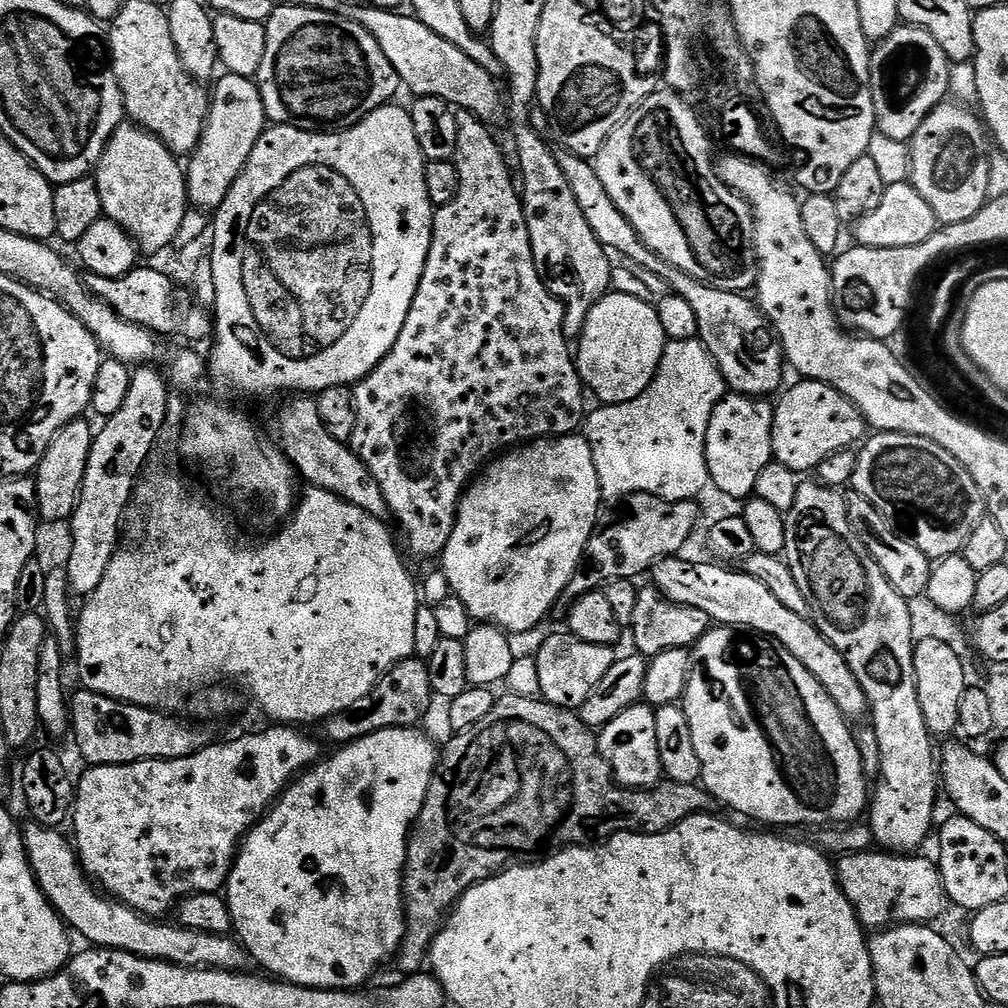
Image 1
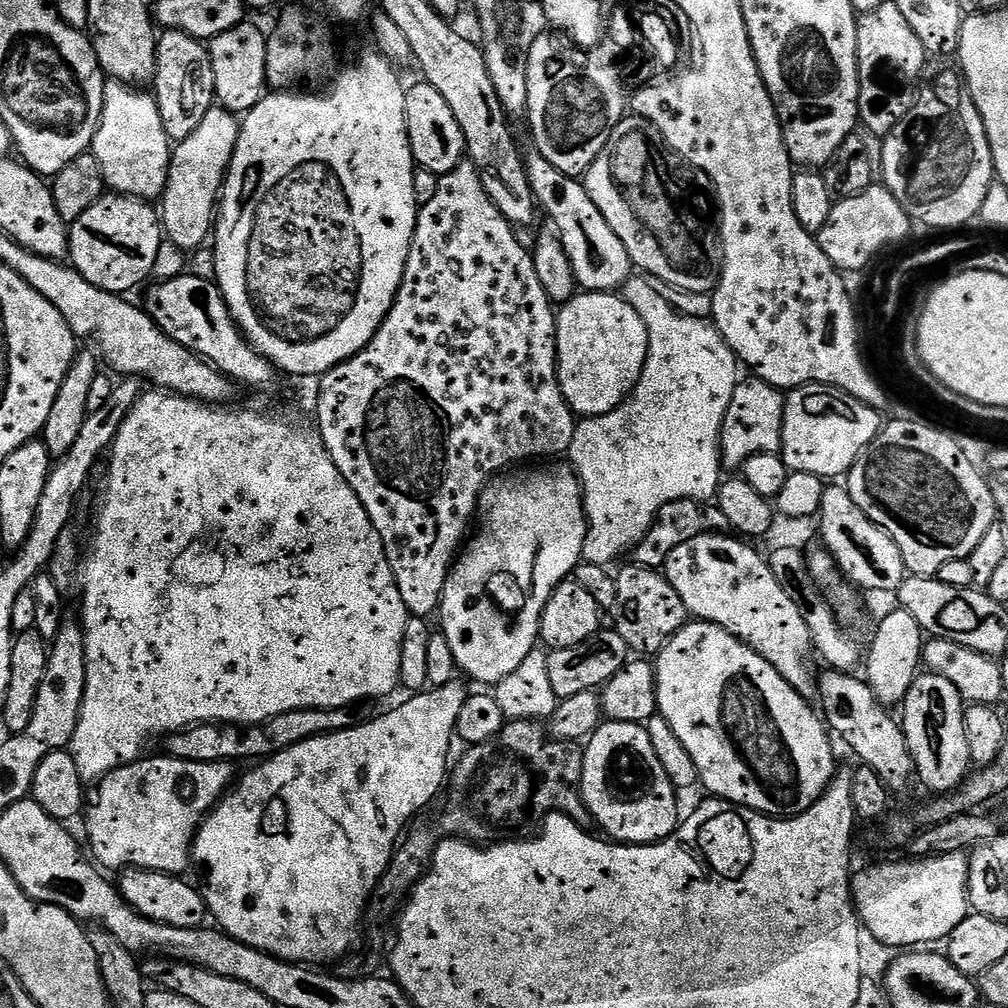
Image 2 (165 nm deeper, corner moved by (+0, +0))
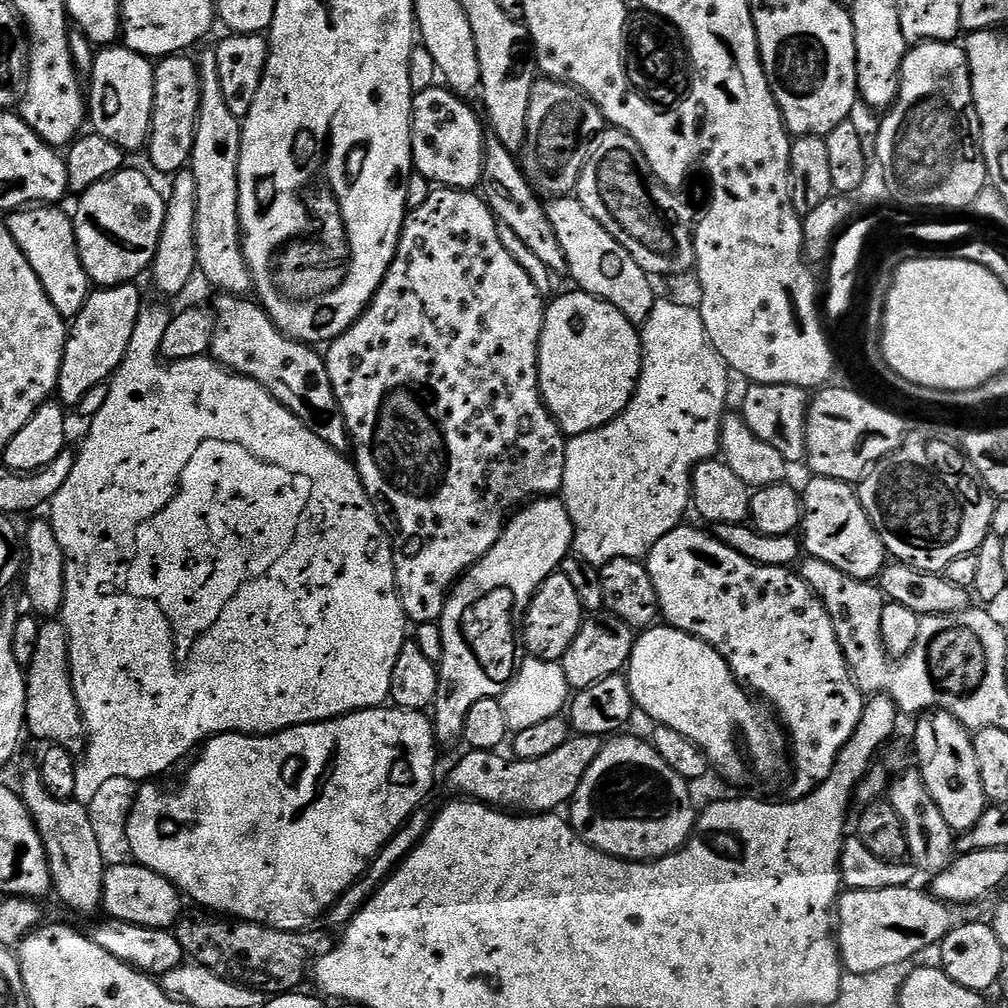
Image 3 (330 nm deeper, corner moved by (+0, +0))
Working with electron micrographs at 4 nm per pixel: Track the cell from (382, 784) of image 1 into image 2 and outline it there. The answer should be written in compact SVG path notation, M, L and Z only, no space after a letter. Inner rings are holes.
M457 678L446 682L446 686L438 686L437 688L429 687L427 690L419 693L409 695L408 701L405 704L400 704L397 706L393 712L384 712L381 716L376 716L373 720L365 719L358 726L354 726L350 730L342 730L341 732L331 732L325 736L319 736L318 738L310 738L306 742L298 742L298 746L290 746L290 750L282 750L278 754L269 756L268 759L259 761L255 765L256 768L253 772L248 772L244 777L237 779L235 781L234 787L224 793L224 799L208 813L207 818L205 818L204 823L201 824L200 828L196 831L196 838L192 841L192 855L190 857L191 863L194 868L204 875L204 884L202 883L202 895L204 898L204 905L208 907L209 917L214 921L217 920L219 931L226 933L228 936L233 936L238 942L242 942L246 946L251 948L257 948L259 952L265 952L267 956L276 956L280 960L287 960L289 964L298 964L301 966L328 966L331 960L339 961L344 951L352 944L352 939L356 936L356 927L361 927L362 921L365 919L368 910L368 901L372 899L372 891L378 886L378 882L384 876L384 871L388 869L388 864L392 861L392 857L398 847L398 841L401 839L402 833L413 823L412 819L415 818L416 812L420 812L436 795L441 795L442 789L446 784L446 777L450 772L450 760L448 764L448 743L454 740L454 733L456 730L456 719L458 714L462 710L462 706L466 706L470 695L470 689L467 688L469 685L465 683L463 679Z

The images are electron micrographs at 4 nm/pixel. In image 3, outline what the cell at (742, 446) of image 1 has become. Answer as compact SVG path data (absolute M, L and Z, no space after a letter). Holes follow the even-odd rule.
M752 384L749 392L744 396L744 409L742 415L746 426L762 438L782 458L787 460L789 465L803 465L808 454L808 443L806 442L806 430L808 429L808 406L810 396L807 391L798 386L789 384Z

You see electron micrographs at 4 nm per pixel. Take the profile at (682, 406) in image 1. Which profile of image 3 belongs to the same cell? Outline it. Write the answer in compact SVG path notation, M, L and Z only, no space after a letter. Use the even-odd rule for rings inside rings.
M657 299L650 310L650 318L639 329L640 333L640 376L636 380L636 392L632 401L606 426L598 430L590 430L586 434L578 434L571 437L566 443L566 466L559 495L564 501L564 508L570 514L572 523L572 548L575 555L581 556L586 562L597 566L608 564L614 558L626 558L627 560L643 561L648 551L666 534L670 534L675 528L681 527L683 518L690 512L692 504L692 472L703 460L713 459L720 450L720 427L726 415L724 407L728 404L728 376L730 369L724 359L714 350L710 338L706 334L706 326L702 322L702 314L699 307L688 304L679 304L676 300Z

